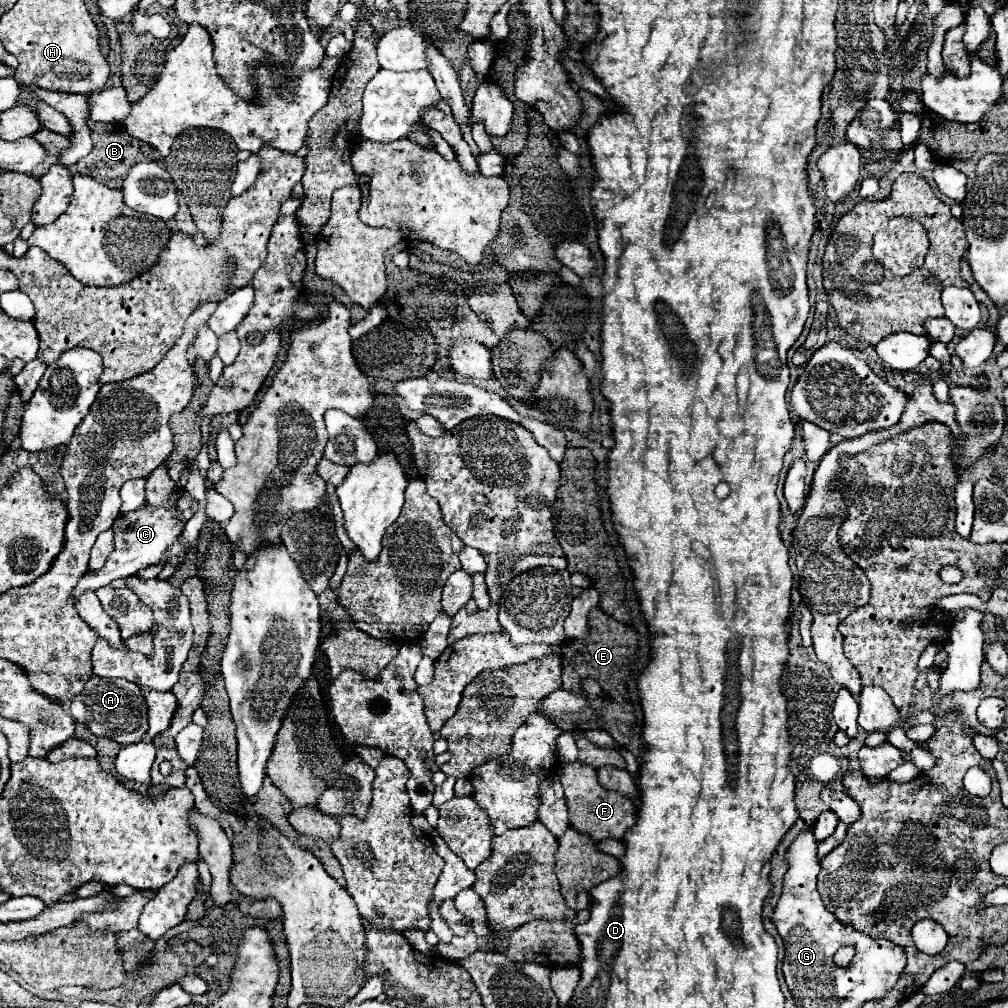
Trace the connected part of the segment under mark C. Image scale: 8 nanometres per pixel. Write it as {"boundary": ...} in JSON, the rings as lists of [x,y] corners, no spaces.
{"boundary":[[[174,491],[168,501],[162,507],[152,507],[148,503],[142,503],[136,511],[130,511],[128,515],[122,515],[116,519],[116,523],[112,525],[114,531],[114,551],[104,563],[104,567],[100,571],[88,571],[80,583],[74,589],[74,597],[86,593],[86,591],[96,591],[98,587],[110,585],[116,579],[124,579],[124,577],[132,577],[138,571],[150,567],[150,565],[166,565],[168,559],[176,557],[180,563],[184,561],[186,553],[190,551],[190,545],[180,543],[180,535],[184,531],[184,525],[188,523],[188,519],[194,515],[192,513],[192,503],[196,499],[186,491]]]}

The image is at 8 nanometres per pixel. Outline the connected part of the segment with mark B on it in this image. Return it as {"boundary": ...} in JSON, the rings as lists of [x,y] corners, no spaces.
{"boundary":[[[90,121],[90,133],[92,133],[92,141],[94,141],[94,151],[90,155],[86,155],[84,159],[80,159],[80,163],[76,163],[78,173],[82,175],[92,175],[96,177],[100,183],[108,185],[108,187],[116,187],[120,189],[122,185],[122,175],[130,171],[130,167],[136,163],[140,147],[138,141],[134,141],[120,123],[94,123]]]}

